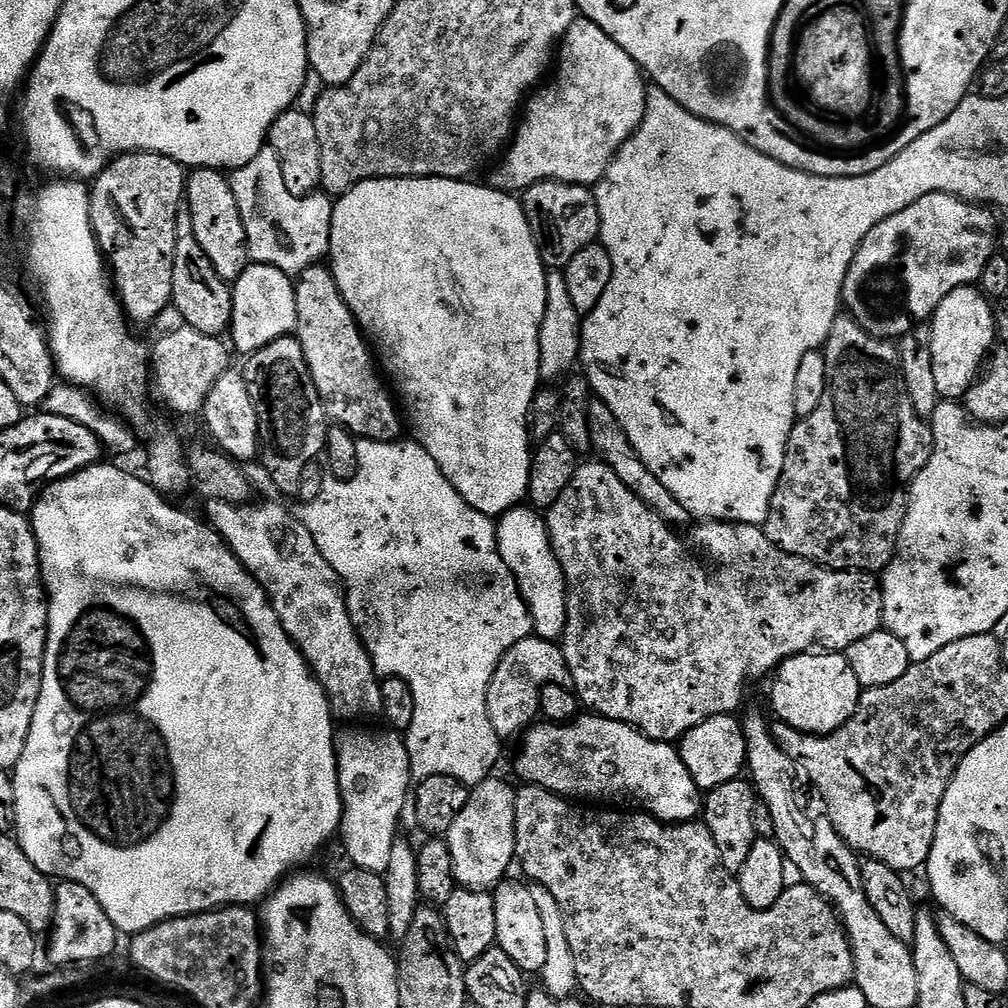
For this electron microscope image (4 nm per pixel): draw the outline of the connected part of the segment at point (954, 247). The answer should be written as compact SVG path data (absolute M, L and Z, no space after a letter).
M941 192L926 194L914 206L906 206L906 210L898 210L898 214L878 222L866 234L862 246L858 246L858 254L854 254L854 262L846 274L842 304L847 315L879 340L899 341L917 324L931 321L946 294L979 281L986 262L997 251L996 224L997 217L987 207Z

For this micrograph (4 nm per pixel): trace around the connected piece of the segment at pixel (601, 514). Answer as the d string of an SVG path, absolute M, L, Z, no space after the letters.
M593 462L593 464L581 463L577 467L574 478L570 482L570 486L566 486L566 490L562 490L562 498L558 498L558 502L554 502L554 506L547 509L546 519L548 521L548 536L552 540L552 549L558 558L558 562L562 566L562 574L564 581L568 587L568 617L566 618L566 630L564 631L564 638L562 647L564 649L564 657L566 658L566 666L570 666L570 674L572 675L572 683L574 691L583 707L589 713L605 716L611 720L617 720L623 724L629 724L631 728L638 728L641 732L645 732L652 740L662 740L665 742L679 741L681 736L685 736L687 732L694 726L698 726L702 722L706 722L715 716L727 716L735 713L736 707L744 700L744 687L748 684L748 676L752 680L756 680L759 676L775 673L776 669L784 663L785 660L791 656L803 656L815 644L821 644L821 649L827 650L832 654L843 653L850 646L854 646L854 642L859 642L862 638L866 638L866 634L874 634L881 631L884 623L884 590L881 581L877 579L871 572L837 572L834 568L821 568L819 564L812 563L811 560L804 560L801 556L795 556L789 552L783 552L778 546L774 546L774 542L770 542L770 538L765 534L763 527L754 524L730 524L723 520L709 520L699 525L700 529L696 532L696 544L717 564L717 568L713 570L712 576L708 576L708 572L695 560L694 557L688 553L688 548L675 536L673 525L668 524L661 516L654 510L650 510L650 506L646 506L646 502L642 502L642 498L635 496L622 482L622 478L618 478L618 474L614 474L614 470L610 470L610 466Z

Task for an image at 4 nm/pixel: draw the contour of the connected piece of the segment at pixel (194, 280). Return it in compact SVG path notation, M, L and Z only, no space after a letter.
M181 210L176 219L176 249L174 250L174 286L172 304L180 311L187 327L202 330L207 336L223 337L232 322L232 291L229 281L222 279L218 270L210 266L210 258L198 246L192 233L192 219L187 210Z

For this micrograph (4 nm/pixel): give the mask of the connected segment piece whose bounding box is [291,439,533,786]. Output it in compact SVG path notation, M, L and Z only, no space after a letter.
M357 439L358 446L358 474L354 474L352 480L339 480L334 478L331 474L325 475L324 485L322 486L322 494L318 494L318 498L314 498L314 502L305 504L303 502L297 503L297 507L291 509L292 516L296 520L302 522L306 526L306 530L310 530L310 534L314 538L314 542L318 546L318 550L322 550L322 558L326 558L326 562L330 562L332 569L340 576L340 583L346 589L348 598L348 609L352 615L352 621L356 627L356 631L360 633L360 638L364 645L368 647L368 652L372 655L372 665L376 668L376 675L381 678L390 676L397 676L402 678L410 686L410 690L414 690L414 722L410 722L406 733L406 743L408 745L408 753L410 754L410 770L412 771L413 781L419 782L426 778L434 778L438 774L446 774L450 778L458 778L464 784L475 786L482 781L489 779L493 775L492 767L500 760L500 747L502 741L497 736L494 726L490 726L490 718L486 710L486 694L490 686L490 678L494 678L494 670L498 670L498 662L502 662L502 658L512 646L518 646L518 642L522 642L526 637L533 635L532 631L532 615L526 606L526 602L522 598L522 594L516 585L516 579L510 574L510 570L506 566L506 562L502 562L502 554L498 550L498 542L496 541L496 526L489 517L484 516L478 510L474 510L462 498L462 494L458 494L458 490L454 490L454 486L450 486L450 482L442 474L442 470L438 470L438 462L434 462L434 458L430 458L430 454L423 448L421 444L415 442L407 442L404 444L403 439L391 440L390 442L378 442L377 440L361 440Z

